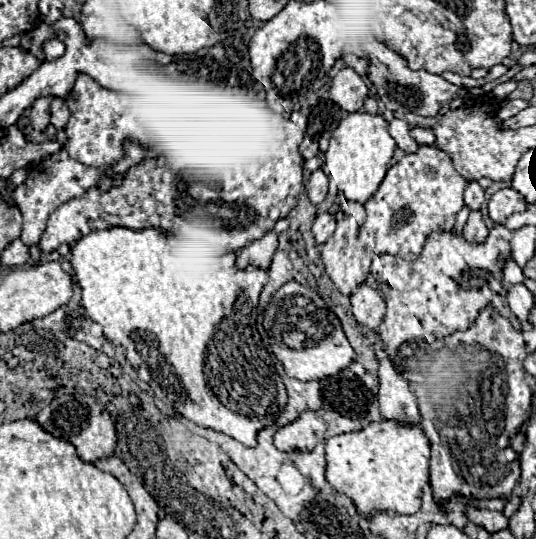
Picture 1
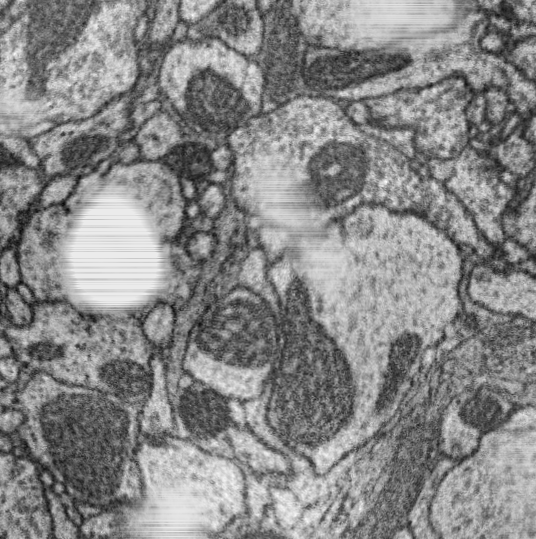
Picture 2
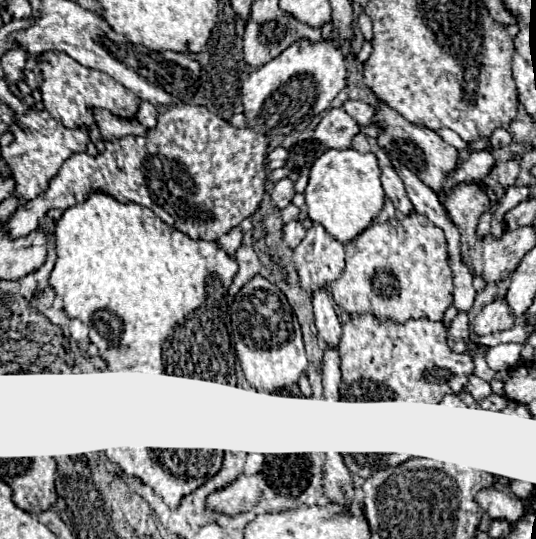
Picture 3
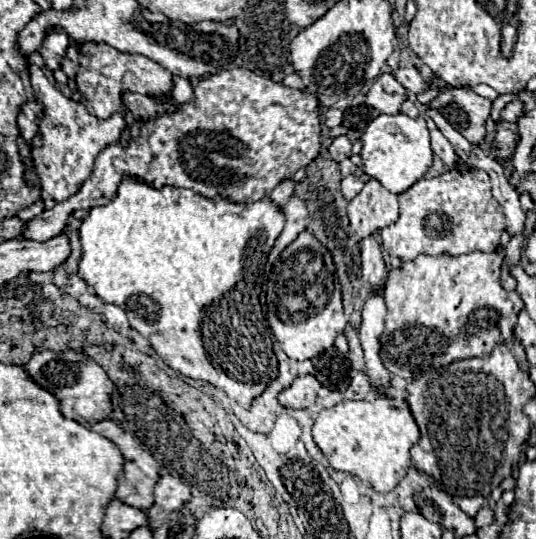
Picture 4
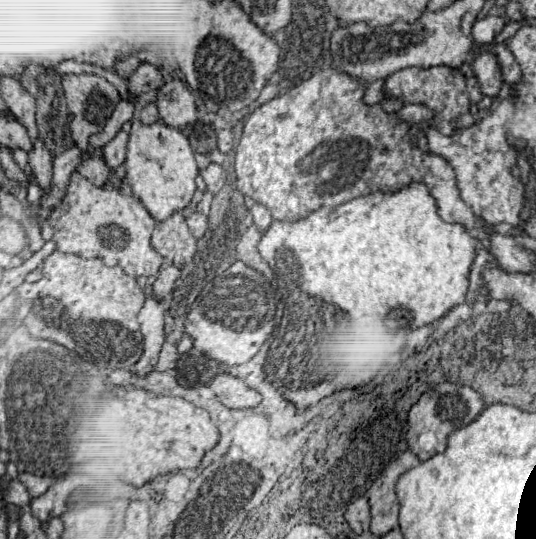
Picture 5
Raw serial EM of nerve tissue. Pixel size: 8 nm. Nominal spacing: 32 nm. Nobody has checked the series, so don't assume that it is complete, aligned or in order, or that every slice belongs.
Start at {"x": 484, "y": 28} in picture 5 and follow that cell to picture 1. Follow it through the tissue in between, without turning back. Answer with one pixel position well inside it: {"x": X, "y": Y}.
{"x": 54, "y": 50}

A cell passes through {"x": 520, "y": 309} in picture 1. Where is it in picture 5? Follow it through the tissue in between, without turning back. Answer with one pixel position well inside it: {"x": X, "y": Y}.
{"x": 3, "y": 310}

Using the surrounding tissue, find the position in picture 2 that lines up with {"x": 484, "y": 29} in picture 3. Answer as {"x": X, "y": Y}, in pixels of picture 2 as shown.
{"x": 27, "y": 25}

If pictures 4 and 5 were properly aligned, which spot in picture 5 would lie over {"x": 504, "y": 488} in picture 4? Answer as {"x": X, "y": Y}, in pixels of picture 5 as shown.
{"x": 4, "y": 461}

